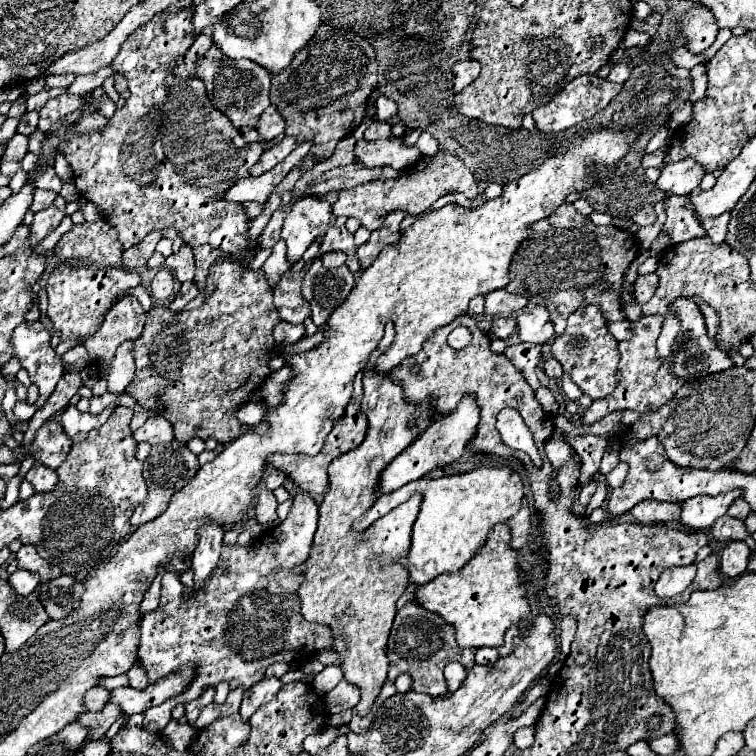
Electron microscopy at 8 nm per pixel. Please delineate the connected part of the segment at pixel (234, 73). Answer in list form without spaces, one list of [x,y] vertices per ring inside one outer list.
[[[198,58],[196,60],[196,78],[200,78],[206,86],[206,94],[214,108],[218,108],[224,116],[230,118],[230,122],[242,130],[242,128],[256,128],[260,114],[270,106],[270,72],[266,72],[262,66],[252,64],[252,60],[228,60],[226,72],[222,60],[208,60]]]

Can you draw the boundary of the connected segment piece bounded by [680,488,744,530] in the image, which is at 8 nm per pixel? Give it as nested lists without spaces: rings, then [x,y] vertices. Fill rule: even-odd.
[[[734,488],[718,496],[696,496],[692,500],[686,500],[682,504],[680,522],[692,530],[708,530],[714,520],[724,516],[730,504],[740,496],[744,496],[744,492],[740,488]]]

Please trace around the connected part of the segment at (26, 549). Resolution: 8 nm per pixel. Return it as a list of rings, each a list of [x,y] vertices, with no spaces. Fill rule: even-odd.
[[[22,546],[16,552],[16,560],[18,560],[18,568],[38,572],[42,584],[50,580],[50,564],[44,558],[38,556],[38,552],[34,550],[34,546]]]

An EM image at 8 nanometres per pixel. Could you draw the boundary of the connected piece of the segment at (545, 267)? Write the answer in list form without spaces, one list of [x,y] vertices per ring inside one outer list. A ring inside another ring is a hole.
[[[570,202],[556,208],[552,216],[546,216],[534,224],[534,236],[522,244],[510,264],[508,292],[524,294],[530,302],[544,302],[550,310],[556,336],[564,332],[566,318],[582,306],[598,304],[608,322],[624,318],[620,304],[622,278],[628,264],[636,258],[638,242],[632,232],[616,226],[596,226],[588,216],[574,210]]]

